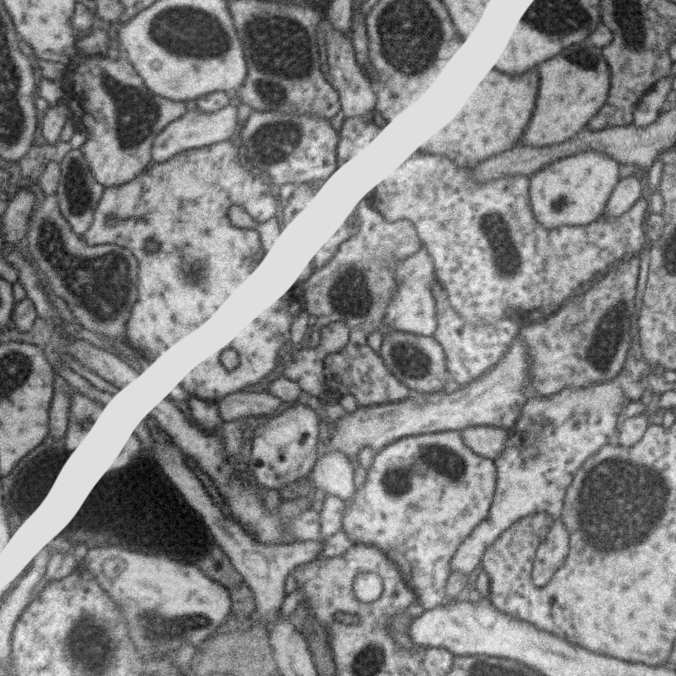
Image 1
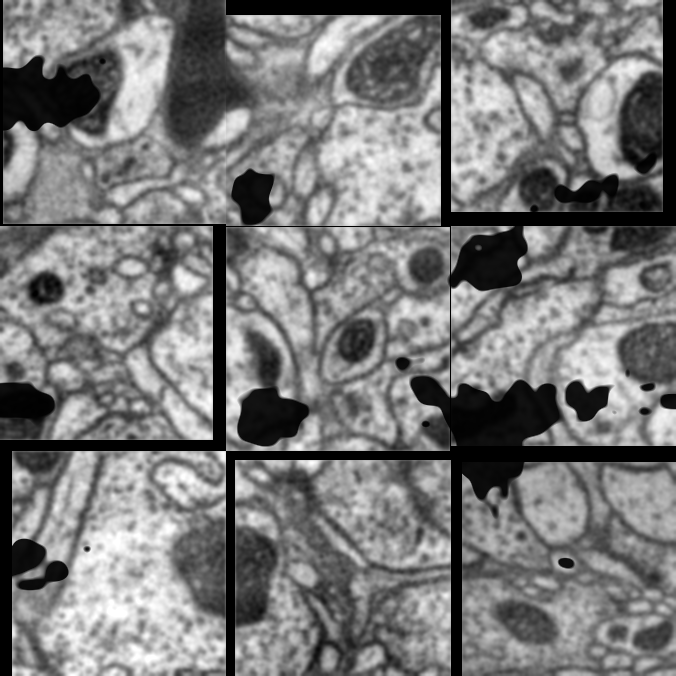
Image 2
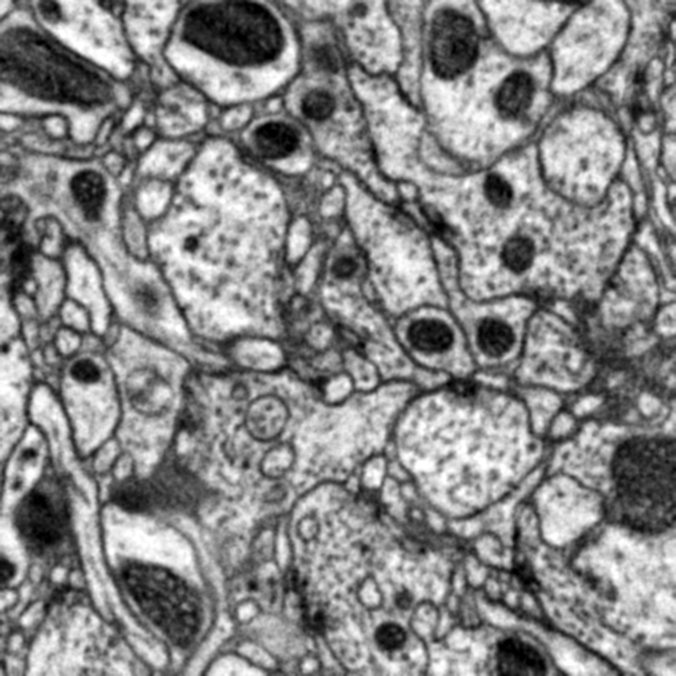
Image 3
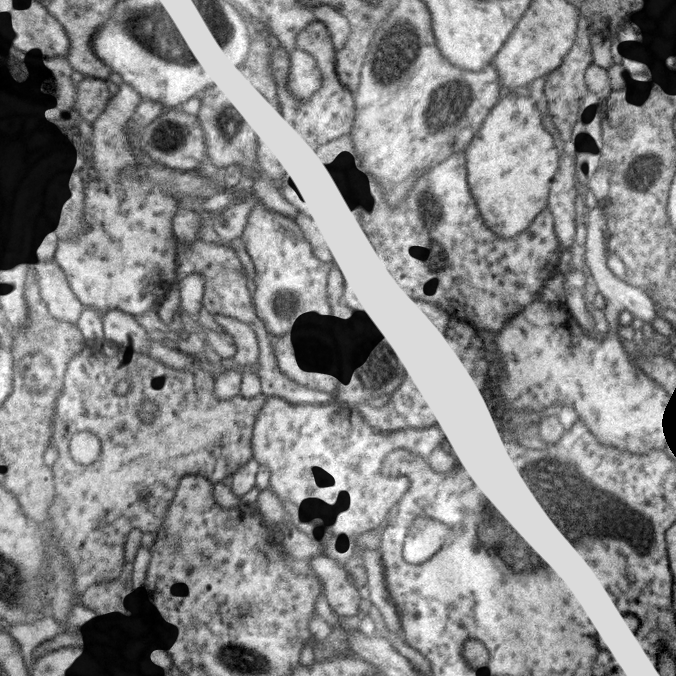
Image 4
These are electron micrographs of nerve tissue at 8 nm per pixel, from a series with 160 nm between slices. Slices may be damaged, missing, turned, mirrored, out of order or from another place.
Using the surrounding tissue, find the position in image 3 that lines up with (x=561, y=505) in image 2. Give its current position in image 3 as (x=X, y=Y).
(x=586, y=141)

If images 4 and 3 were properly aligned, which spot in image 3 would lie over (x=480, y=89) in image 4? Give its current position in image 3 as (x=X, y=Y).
(x=539, y=86)

